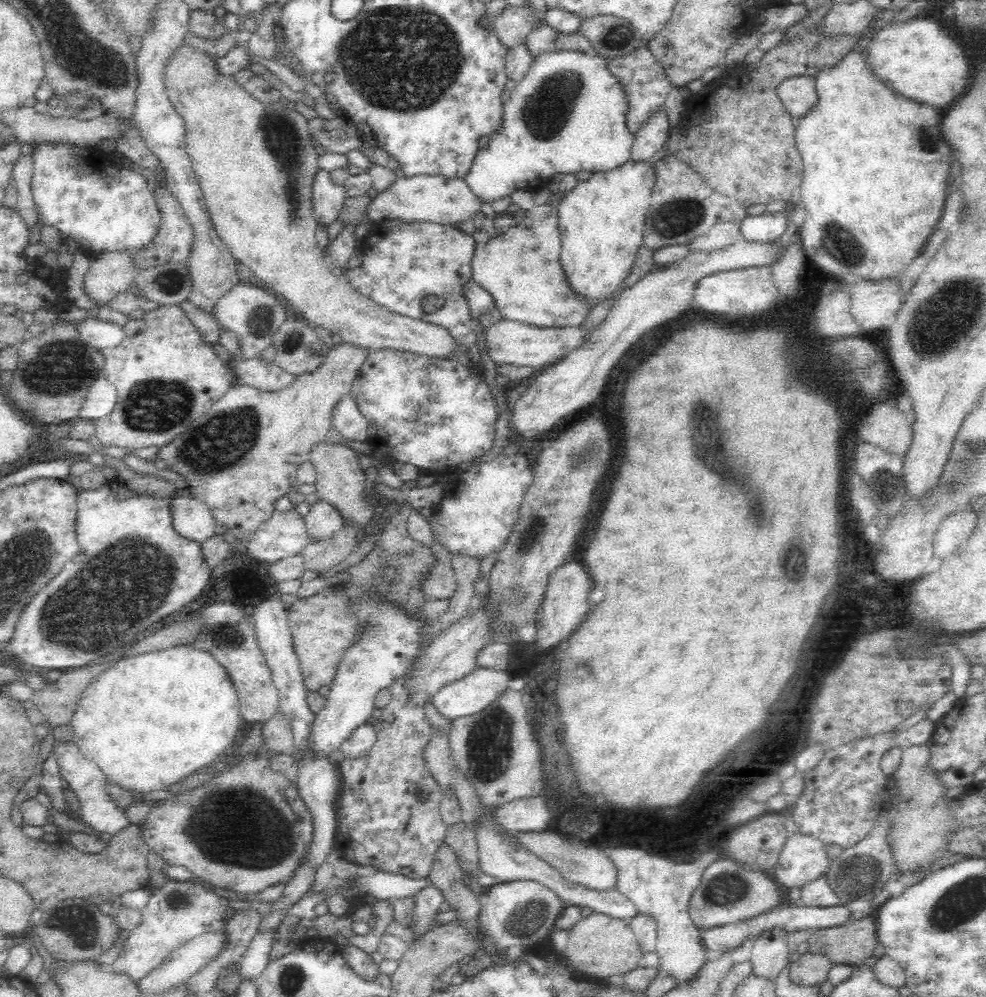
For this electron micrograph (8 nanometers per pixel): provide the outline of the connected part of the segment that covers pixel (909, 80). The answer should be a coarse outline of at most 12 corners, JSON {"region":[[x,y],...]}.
{"region":[[932,18],[870,35],[871,76],[916,102],[946,106],[968,58]]}

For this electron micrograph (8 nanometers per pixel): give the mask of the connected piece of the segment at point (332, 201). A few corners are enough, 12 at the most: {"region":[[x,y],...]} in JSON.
{"region":[[318,170],[313,215],[326,228],[342,210],[345,188]]}

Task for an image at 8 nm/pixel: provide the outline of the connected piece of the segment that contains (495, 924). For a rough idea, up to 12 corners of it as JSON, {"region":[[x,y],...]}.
{"region":[[532,880],[486,888],[480,922],[498,947],[536,944],[566,903]]}

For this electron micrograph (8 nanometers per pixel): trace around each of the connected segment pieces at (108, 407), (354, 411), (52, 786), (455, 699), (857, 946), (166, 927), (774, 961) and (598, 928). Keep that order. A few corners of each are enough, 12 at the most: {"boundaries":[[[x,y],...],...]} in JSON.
{"boundaries":[[[102,369],[91,382],[79,417],[109,416],[117,390]],[[343,396],[331,428],[347,442],[366,442],[367,420]],[[51,750],[42,762],[40,789],[66,814],[65,781]],[[478,667],[438,690],[432,704],[455,719],[486,708],[511,680]],[[873,915],[816,929],[809,952],[859,963],[877,946]],[[169,881],[107,968],[142,980],[172,949],[224,931],[234,896]],[[786,932],[758,936],[750,956],[753,975],[776,980],[791,951]],[[603,912],[567,930],[566,966],[608,978],[643,956],[627,920]]]}

